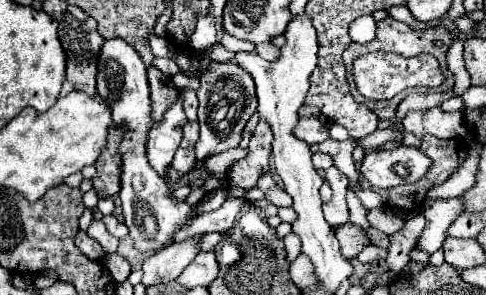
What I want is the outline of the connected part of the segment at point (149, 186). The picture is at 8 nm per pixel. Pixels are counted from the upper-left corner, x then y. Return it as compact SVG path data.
M108 39L102 47L98 61L98 97L106 105L110 105L108 109L112 113L114 125L122 125L124 131L124 139L118 145L118 153L122 157L118 197L124 215L124 225L128 227L136 249L154 253L172 241L170 235L186 221L186 217L192 213L192 207L182 201L176 201L176 197L170 193L168 183L148 163L146 139L154 121L150 117L146 65L138 57L138 53L122 39Z

